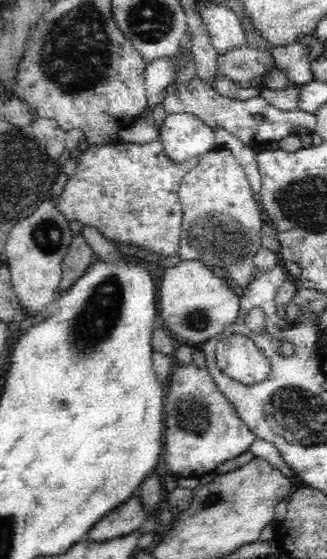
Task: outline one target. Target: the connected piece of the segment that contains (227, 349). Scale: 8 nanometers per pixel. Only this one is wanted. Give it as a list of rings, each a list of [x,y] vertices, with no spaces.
[[[230,335],[218,343],[216,359],[222,373],[228,377],[252,387],[254,383],[262,383],[270,375],[270,361],[264,353],[258,351],[252,339],[244,335]]]

